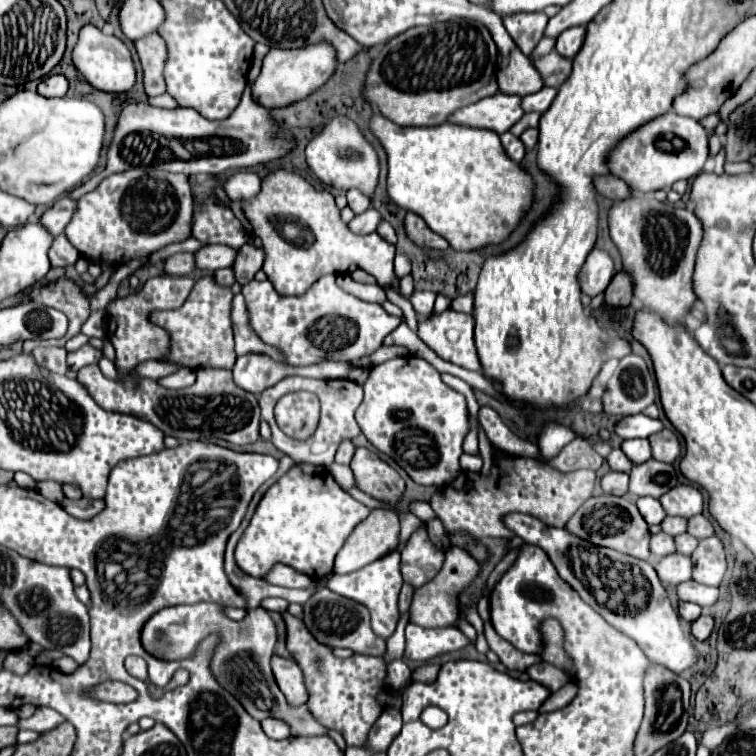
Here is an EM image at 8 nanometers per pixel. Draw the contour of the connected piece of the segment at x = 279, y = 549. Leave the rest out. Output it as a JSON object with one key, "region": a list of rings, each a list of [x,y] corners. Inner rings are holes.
{"region":[[[294,465],[284,477],[280,477],[262,497],[258,503],[258,509],[244,531],[244,535],[238,541],[236,547],[236,563],[242,571],[246,571],[252,577],[264,577],[274,563],[284,563],[294,567],[296,571],[302,571],[304,575],[312,579],[320,579],[332,571],[334,557],[344,545],[346,537],[352,533],[354,525],[358,525],[364,519],[364,505],[352,499],[328,473],[324,467],[314,465]]]}

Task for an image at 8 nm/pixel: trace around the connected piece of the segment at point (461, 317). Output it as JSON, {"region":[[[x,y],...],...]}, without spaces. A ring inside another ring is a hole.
{"region":[[[446,309],[438,315],[418,319],[418,337],[444,361],[482,373],[474,345],[474,317]]]}

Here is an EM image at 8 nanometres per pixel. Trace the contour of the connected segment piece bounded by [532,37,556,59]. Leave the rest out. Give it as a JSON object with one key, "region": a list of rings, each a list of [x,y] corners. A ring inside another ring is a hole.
{"region":[[[542,37],[542,39],[540,39],[540,43],[538,43],[538,47],[536,47],[536,49],[534,49],[534,53],[532,53],[532,59],[536,59],[536,57],[542,57],[542,55],[550,53],[550,51],[554,49],[554,45],[556,45],[556,39],[552,39],[552,37]]]}

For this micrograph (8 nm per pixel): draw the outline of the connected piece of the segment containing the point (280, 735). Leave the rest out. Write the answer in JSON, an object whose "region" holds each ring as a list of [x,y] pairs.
{"region":[[[266,719],[264,723],[262,723],[262,729],[264,729],[264,733],[268,735],[268,737],[272,737],[272,739],[286,739],[290,733],[288,733],[288,725],[286,723],[282,723],[282,721],[276,721],[276,719]]]}

